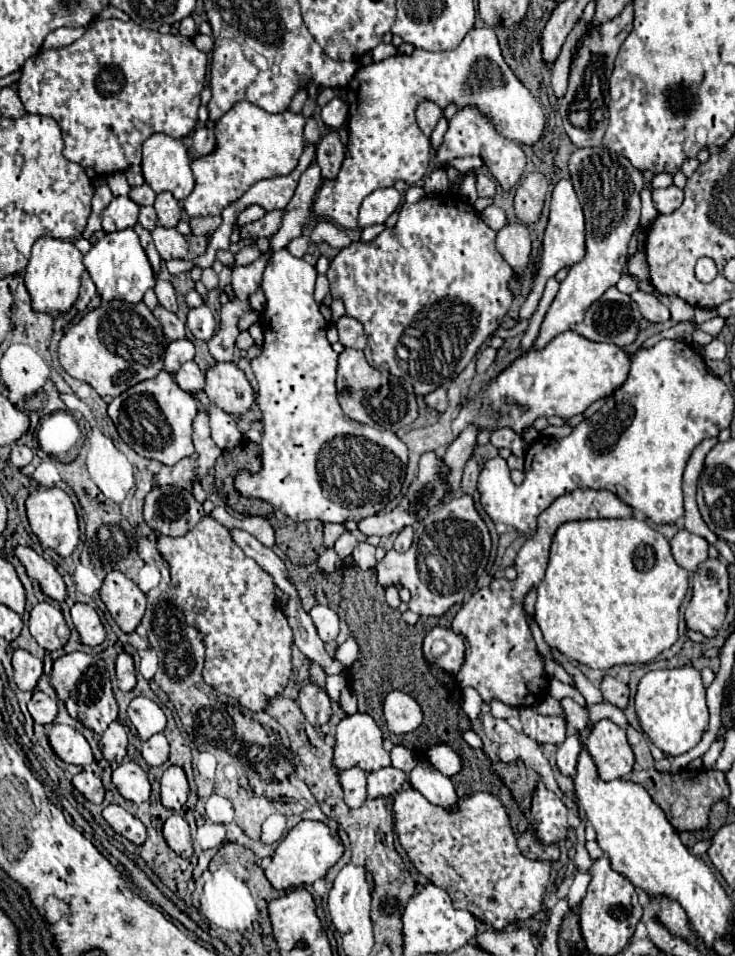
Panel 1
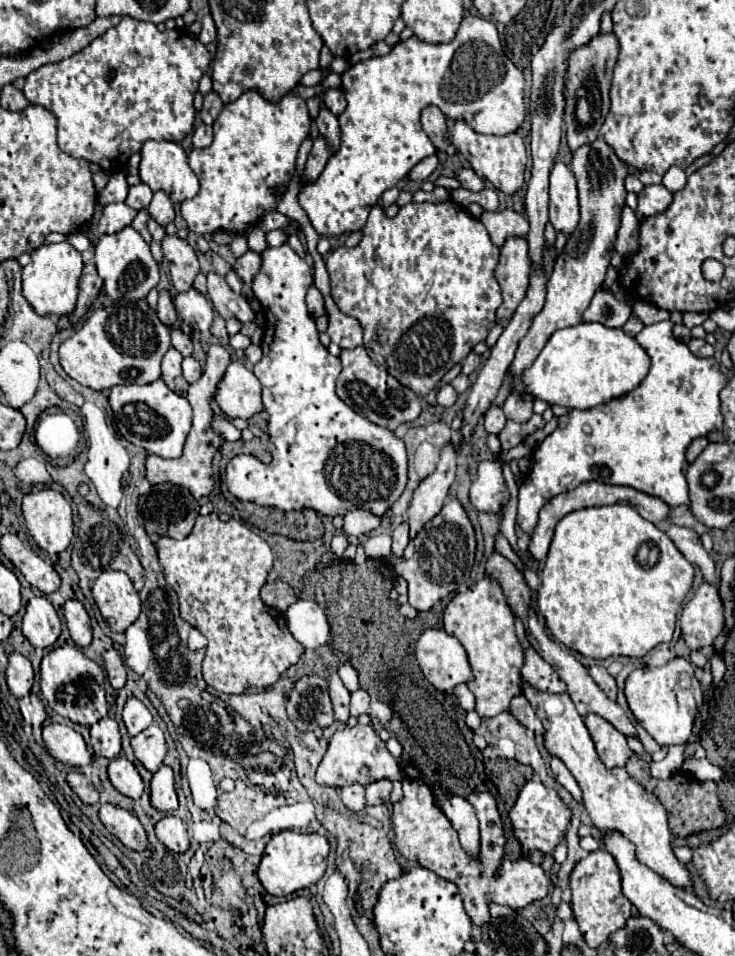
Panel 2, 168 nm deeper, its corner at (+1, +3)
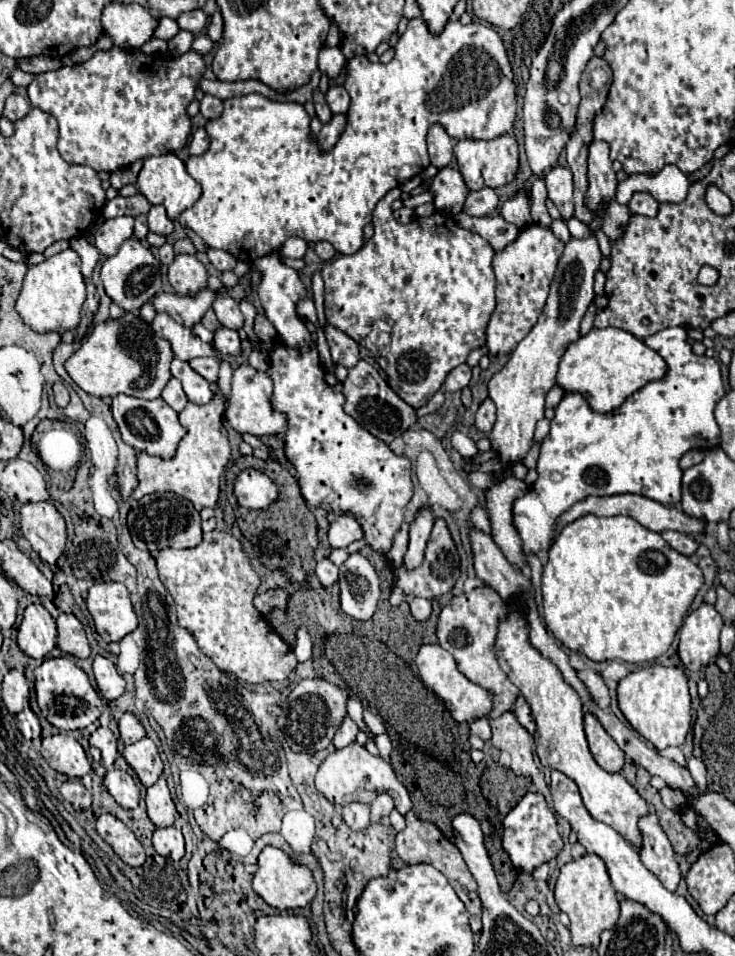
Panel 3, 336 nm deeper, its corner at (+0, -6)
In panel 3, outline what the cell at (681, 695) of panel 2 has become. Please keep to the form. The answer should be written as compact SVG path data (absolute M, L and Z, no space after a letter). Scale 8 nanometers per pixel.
M652 665L628 673L618 683L618 707L626 721L656 749L666 749L670 745L680 747L692 729L692 701L682 667Z

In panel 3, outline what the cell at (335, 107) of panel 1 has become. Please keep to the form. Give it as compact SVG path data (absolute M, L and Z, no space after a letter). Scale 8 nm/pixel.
M332 85L326 93L326 101L332 109L332 113L346 113L350 105L350 95L342 85Z

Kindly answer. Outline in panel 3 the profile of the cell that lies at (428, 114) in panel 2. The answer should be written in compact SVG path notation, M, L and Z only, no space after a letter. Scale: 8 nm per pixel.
M432 125L428 131L428 155L430 155L430 163L434 167L446 167L452 161L452 147L454 147L454 139L440 127L440 125Z

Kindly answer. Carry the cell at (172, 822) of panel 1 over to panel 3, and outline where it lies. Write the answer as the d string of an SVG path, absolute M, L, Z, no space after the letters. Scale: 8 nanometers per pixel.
M176 827L156 829L152 835L152 845L156 853L160 853L166 859L180 861L184 857L184 837L182 831L178 831Z

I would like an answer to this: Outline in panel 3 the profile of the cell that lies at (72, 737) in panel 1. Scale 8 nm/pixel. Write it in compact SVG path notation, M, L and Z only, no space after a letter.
M58 733L58 735L42 739L40 753L52 769L72 779L80 779L92 769L82 745L66 733Z

